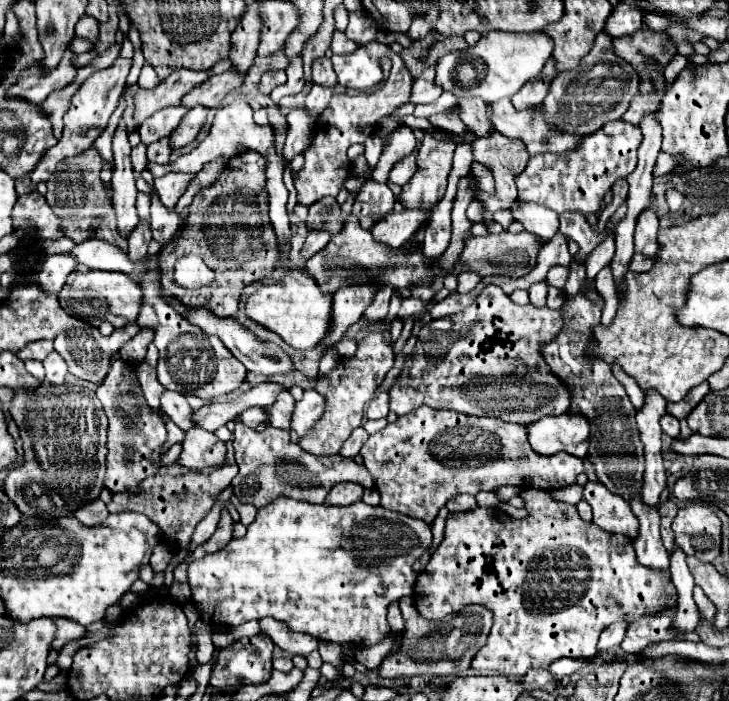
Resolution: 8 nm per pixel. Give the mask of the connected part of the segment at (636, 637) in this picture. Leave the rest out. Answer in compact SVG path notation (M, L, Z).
M671 607L671 611L663 611L663 615L653 615L653 617L645 617L635 621L623 643L621 649L625 653L633 653L635 657L641 657L643 649L659 643L659 641L699 641L697 633L677 633L673 627L673 619L675 619L675 607Z

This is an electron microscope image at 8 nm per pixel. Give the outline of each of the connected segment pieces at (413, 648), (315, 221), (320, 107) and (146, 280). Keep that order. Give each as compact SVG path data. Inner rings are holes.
M411 597L399 599L399 609L405 619L405 631L401 635L401 649L395 655L383 659L379 673L381 677L411 677L421 673L435 673L447 675L453 671L453 665L463 663L465 667L471 663L475 653L485 645L489 629L491 629L491 611L481 605L469 605L459 613L447 615L441 621L427 621L423 619Z
M327 197L309 205L307 229L325 229L331 233L339 233L343 229L339 203L333 197Z
M313 85L309 95L307 95L307 111L311 111L311 117L317 119L325 109L327 109L327 103L331 99L331 95L343 91L339 85L337 87L321 87L321 85Z
M153 257L147 265L147 275L139 283L143 291L143 307L139 309L139 327L149 327L155 331L155 345L159 349L159 361L157 361L157 379L159 383L177 393L191 393L197 397L203 397L207 401L213 401L217 397L223 397L237 389L245 381L247 369L227 351L227 347L221 345L219 349L219 339L205 337L199 329L195 329L187 319L183 319L175 309L169 307L167 301L161 299L159 295L159 265L157 257ZM185 339L193 339L193 343L203 343L197 349L185 349L183 343Z

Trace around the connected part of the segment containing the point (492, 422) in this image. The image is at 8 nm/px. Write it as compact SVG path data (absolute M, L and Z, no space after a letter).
M427 405L399 417L395 423L389 423L383 431L371 435L361 449L361 457L365 461L367 471L373 477L375 489L381 495L379 505L415 519L423 519L427 525L433 523L439 509L449 499L461 493L477 495L479 491L493 491L501 485L561 489L573 485L577 475L583 471L583 461L567 453L557 453L551 457L535 453L527 443L527 431L523 425L505 423L495 417L473 417L457 411L437 411Z

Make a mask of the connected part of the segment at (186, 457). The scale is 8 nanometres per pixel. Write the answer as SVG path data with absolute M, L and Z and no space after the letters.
M197 427L185 431L185 439L181 445L183 445L183 451L177 463L197 471L221 465L227 451L223 441L219 441L213 433L197 429Z

